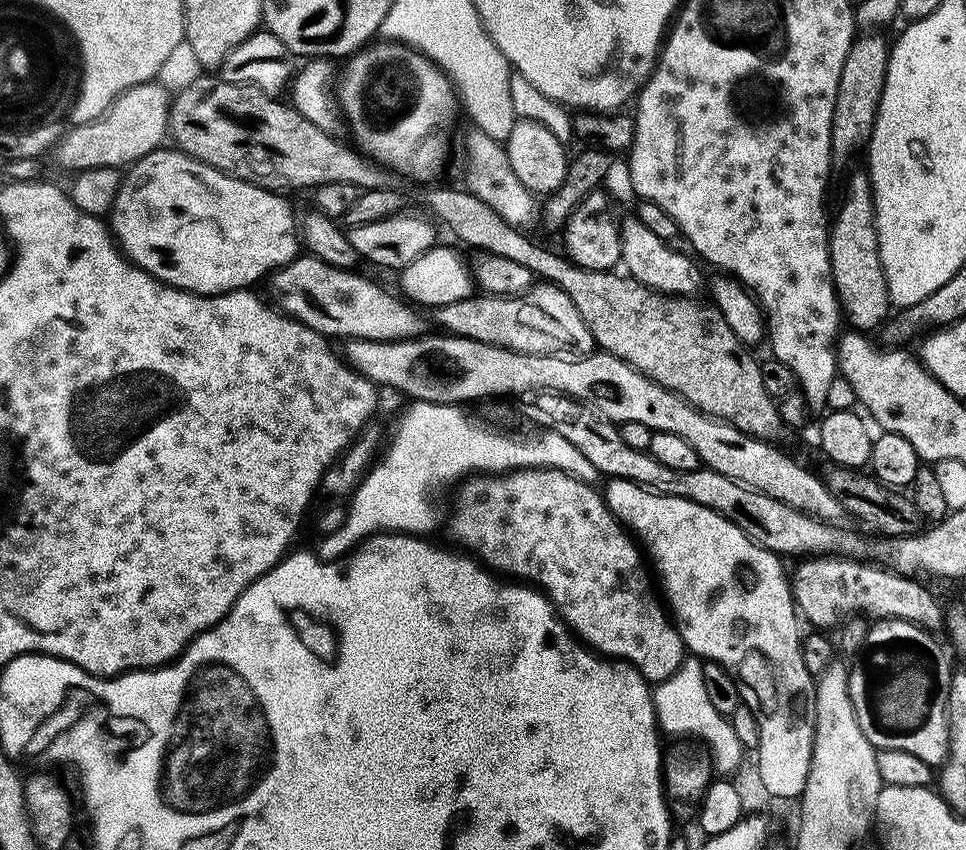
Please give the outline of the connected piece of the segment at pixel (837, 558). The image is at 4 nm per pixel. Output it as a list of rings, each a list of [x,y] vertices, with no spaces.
[[[819,555],[807,557],[799,561],[798,568],[793,570],[790,583],[792,585],[793,600],[799,613],[805,621],[812,622],[812,626],[820,630],[839,627],[845,618],[854,615],[864,615],[868,618],[891,618],[894,620],[911,620],[913,624],[923,625],[928,612],[936,608],[936,600],[931,592],[915,577],[902,575],[897,571],[884,570],[878,566],[866,563],[868,561],[855,557],[840,555]]]

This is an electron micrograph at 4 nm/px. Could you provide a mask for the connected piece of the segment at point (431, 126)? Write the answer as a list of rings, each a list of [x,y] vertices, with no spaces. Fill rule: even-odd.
[[[395,42],[369,43],[358,52],[352,53],[343,61],[344,69],[340,72],[340,85],[335,86],[334,96],[338,101],[343,119],[348,119],[352,127],[355,147],[363,155],[381,166],[387,166],[405,177],[417,176],[417,181],[432,182],[444,164],[444,155],[448,152],[448,136],[444,131],[452,124],[458,112],[458,95],[448,77],[415,48]],[[372,112],[381,112],[389,124],[385,128],[372,125]]]

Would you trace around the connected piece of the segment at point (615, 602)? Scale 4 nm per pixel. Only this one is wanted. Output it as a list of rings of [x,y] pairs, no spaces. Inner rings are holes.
[[[517,468],[515,472],[502,472],[499,474],[476,474],[465,479],[463,483],[455,489],[456,509],[452,512],[452,517],[448,520],[448,528],[452,531],[452,536],[461,544],[459,547],[465,553],[471,554],[479,560],[481,565],[487,566],[493,573],[503,574],[508,578],[515,578],[520,582],[527,582],[535,586],[544,593],[552,602],[556,615],[568,625],[569,629],[587,647],[595,650],[599,655],[613,660],[626,660],[629,664],[639,670],[645,680],[649,682],[659,682],[670,678],[680,668],[680,663],[686,659],[686,649],[680,633],[676,630],[676,625],[670,619],[661,597],[652,593],[654,580],[646,567],[645,557],[638,547],[637,541],[626,531],[623,524],[616,519],[616,515],[608,508],[604,502],[604,497],[599,491],[592,489],[593,485],[586,480],[580,480],[577,476],[570,476],[567,472],[557,468]]]

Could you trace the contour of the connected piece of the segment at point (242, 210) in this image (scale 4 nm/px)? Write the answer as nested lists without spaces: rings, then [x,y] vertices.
[[[161,146],[155,148],[150,154],[146,154],[127,169],[120,193],[117,194],[110,211],[110,231],[120,251],[133,264],[137,264],[141,270],[149,272],[155,280],[160,280],[163,284],[171,284],[172,287],[180,288],[184,292],[196,292],[200,296],[221,296],[223,292],[251,289],[259,282],[260,276],[262,280],[275,272],[277,268],[296,259],[302,248],[302,240],[298,235],[298,216],[292,213],[291,206],[284,199],[285,197],[279,192],[272,192],[269,188],[260,188],[256,184],[234,178],[206,162],[196,160],[193,156],[187,156],[185,152],[179,151],[175,147]]]

